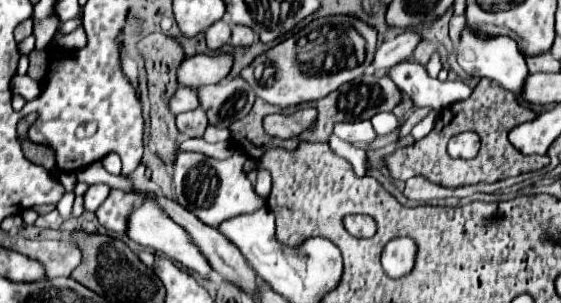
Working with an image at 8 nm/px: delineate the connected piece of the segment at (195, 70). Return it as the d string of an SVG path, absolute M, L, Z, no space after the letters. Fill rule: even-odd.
M197 54L185 58L177 68L177 82L189 88L219 84L231 70L229 54Z

